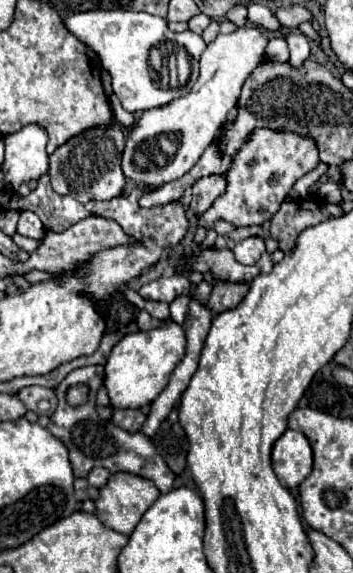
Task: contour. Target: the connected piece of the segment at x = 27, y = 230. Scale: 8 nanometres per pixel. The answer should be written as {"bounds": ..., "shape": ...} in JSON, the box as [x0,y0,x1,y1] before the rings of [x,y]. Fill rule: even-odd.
{"bounds":[17,212,45,240],"shape":[[[21,212],[19,224],[17,224],[17,232],[19,232],[21,236],[37,238],[37,240],[45,236],[45,228],[43,228],[39,216],[33,214],[33,212]]]}

